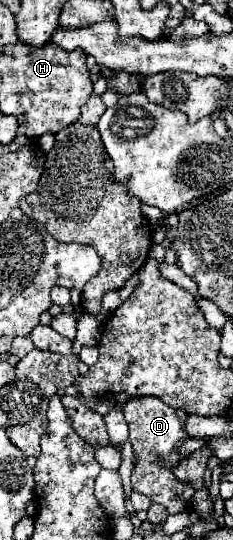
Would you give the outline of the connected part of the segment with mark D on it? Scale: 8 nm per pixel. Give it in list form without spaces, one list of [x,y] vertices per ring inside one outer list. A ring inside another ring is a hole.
[[[148,395],[148,397],[128,397],[128,401],[124,403],[124,417],[130,427],[130,443],[138,455],[138,463],[132,471],[134,491],[148,495],[154,503],[164,505],[170,515],[186,511],[190,505],[184,505],[184,503],[192,501],[194,489],[190,489],[190,485],[182,485],[182,481],[178,481],[172,475],[172,469],[164,467],[158,459],[168,457],[176,449],[178,441],[188,439],[184,431],[184,421],[188,413],[182,409],[172,409],[158,397]],[[176,495],[180,495],[180,499],[176,499]]]

